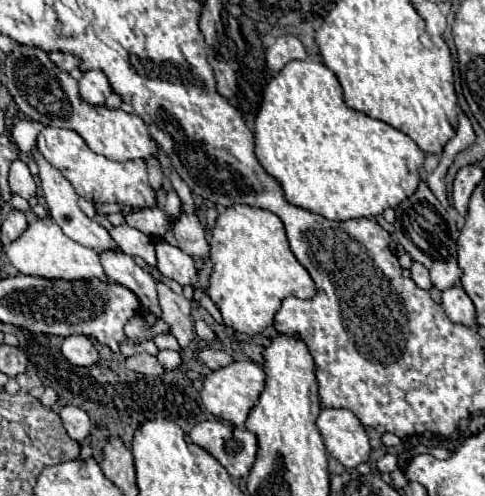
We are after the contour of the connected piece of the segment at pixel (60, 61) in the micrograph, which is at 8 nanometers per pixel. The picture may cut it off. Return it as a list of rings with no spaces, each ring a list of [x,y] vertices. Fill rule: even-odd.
[[[49,52],[49,60],[53,62],[53,66],[57,66],[59,70],[71,72],[73,68],[77,68],[77,58],[73,58],[71,54],[63,54],[63,52]]]

